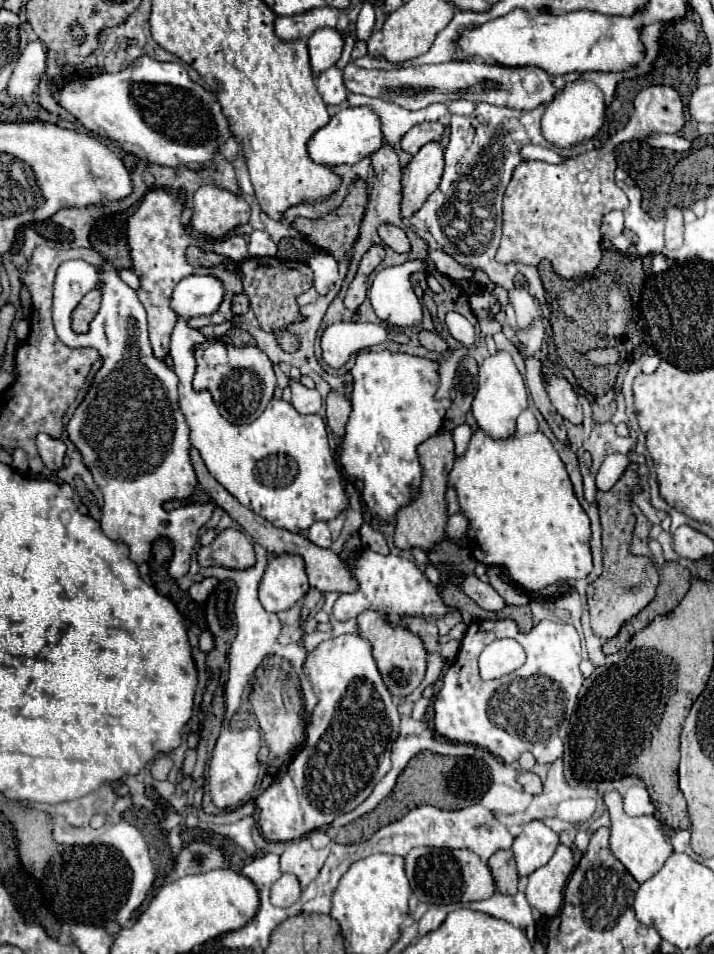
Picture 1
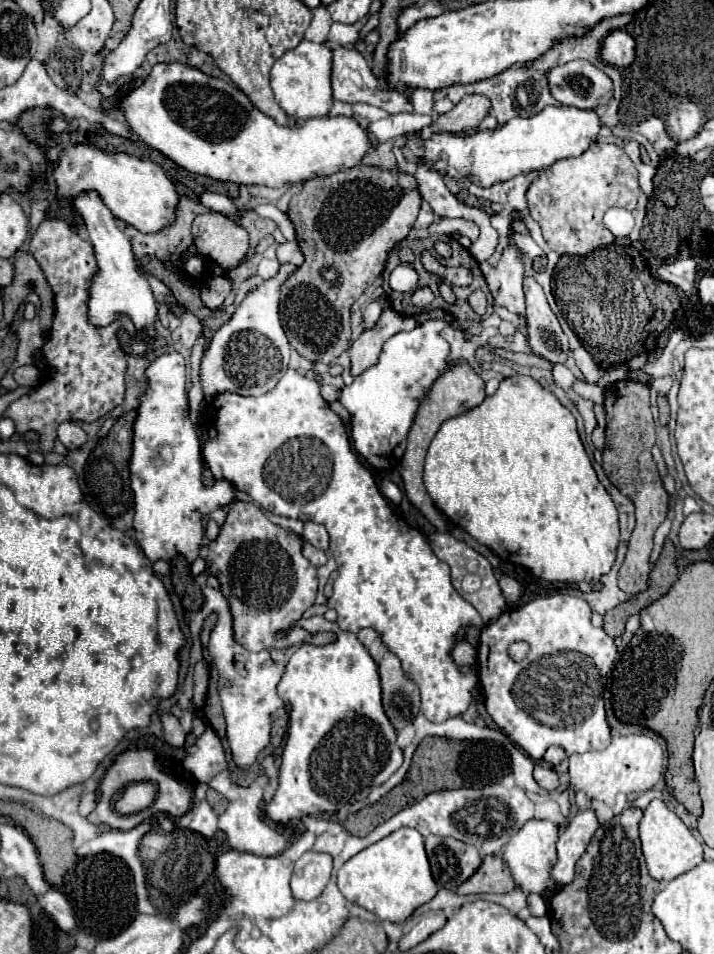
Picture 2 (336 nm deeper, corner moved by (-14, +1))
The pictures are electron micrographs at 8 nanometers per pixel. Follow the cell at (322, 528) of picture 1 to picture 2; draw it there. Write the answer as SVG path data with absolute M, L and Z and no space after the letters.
M305 521L303 539L305 539L305 541L309 541L313 547L323 549L323 551L329 547L329 535L327 535L327 529L325 529L323 525L313 523L313 521Z

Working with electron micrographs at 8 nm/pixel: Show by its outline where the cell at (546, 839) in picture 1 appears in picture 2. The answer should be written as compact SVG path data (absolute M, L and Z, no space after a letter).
M531 819L511 837L511 843L507 843L507 847L505 847L503 859L509 865L509 869L515 877L515 883L521 889L529 889L533 893L545 891L545 885L549 881L549 871L557 859L555 843L557 843L557 825L553 821Z

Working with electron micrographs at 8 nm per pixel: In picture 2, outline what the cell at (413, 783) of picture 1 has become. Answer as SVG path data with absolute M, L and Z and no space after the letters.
M427 737L419 743L415 755L413 755L413 765L407 773L407 779L395 787L395 791L389 791L381 801L361 809L355 815L349 815L345 821L345 829L351 835L367 835L371 833L379 823L387 821L401 809L425 799L433 791L443 791L443 789L461 789L461 787L471 787L471 789L481 789L485 785L493 785L501 781L501 775L505 777L511 771L511 759L509 753L503 745L493 743L493 741L453 741L453 739L443 739L443 737Z

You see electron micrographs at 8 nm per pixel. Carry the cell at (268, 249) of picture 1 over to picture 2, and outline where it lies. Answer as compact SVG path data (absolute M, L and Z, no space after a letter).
M285 241L277 247L277 259L281 265L285 263L291 263L295 267L301 267L303 265L303 253L297 245L297 241Z

